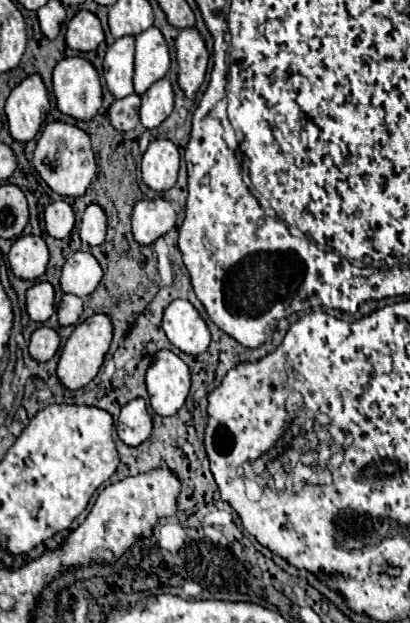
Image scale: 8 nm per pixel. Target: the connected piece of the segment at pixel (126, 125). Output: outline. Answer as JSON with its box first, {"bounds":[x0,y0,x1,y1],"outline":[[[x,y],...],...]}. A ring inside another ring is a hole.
{"bounds":[108,94,140,132],"outline":[[[130,94],[122,100],[114,100],[108,110],[110,124],[118,132],[134,130],[138,124],[138,104],[140,104],[140,96],[136,96],[136,94]]]}

